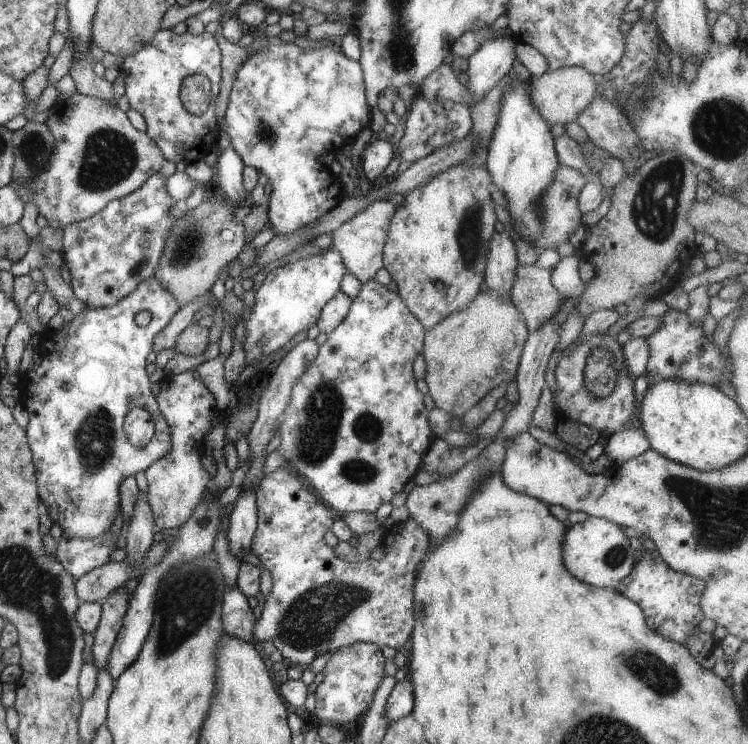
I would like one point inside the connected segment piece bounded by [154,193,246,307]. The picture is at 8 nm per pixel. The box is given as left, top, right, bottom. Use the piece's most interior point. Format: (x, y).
(206, 238)

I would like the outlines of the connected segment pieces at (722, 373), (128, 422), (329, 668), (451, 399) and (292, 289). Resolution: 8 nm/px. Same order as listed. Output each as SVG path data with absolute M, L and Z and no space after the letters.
M669 308L659 317L659 328L653 334L645 336L645 342L647 342L647 348L649 349L647 364L644 370L647 384L655 384L659 380L672 380L699 382L699 384L718 387L724 381L730 382L731 362L729 362L727 352L721 353L719 349L716 349L713 345L711 335L703 335L701 326L701 324L697 326L695 322L691 322L684 311L678 311L673 308Z
M135 406L123 417L122 429L127 441L138 448L145 447L155 431L151 414Z
M355 642L332 652L323 666L323 680L319 682L314 694L314 713L322 723L341 725L355 720L371 702L373 692L379 681L385 676L383 663L385 658L379 646L367 642Z
M482 286L479 294L463 310L452 312L441 322L425 331L421 352L425 365L423 380L427 384L428 393L434 406L459 419L462 414L467 412L467 409L475 406L475 403L494 386L501 384L501 382L508 383L516 375L523 343L527 335L525 320L519 316L511 299L501 298Z
M333 249L271 269L254 291L251 308L241 312L237 318L243 322L245 330L242 345L244 364L261 362L283 348L294 334L315 325L325 302L340 290L339 281L345 272L340 254Z

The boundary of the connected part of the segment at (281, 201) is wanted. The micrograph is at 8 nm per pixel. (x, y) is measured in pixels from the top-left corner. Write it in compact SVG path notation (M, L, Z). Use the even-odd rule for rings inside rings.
M276 36L269 37L269 44L259 50L257 54L251 54L239 68L237 72L232 74L233 82L231 82L231 90L229 90L229 98L227 108L225 110L225 132L229 136L230 145L232 149L239 155L244 166L249 166L258 170L259 173L265 174L268 183L271 185L271 193L268 200L268 222L267 227L275 235L283 236L283 234L294 233L295 230L302 229L303 226L311 226L313 222L317 222L323 214L327 214L327 211L336 204L339 204L338 197L335 197L335 188L337 187L338 176L333 175L329 168L323 166L318 160L317 156L323 154L323 152L337 152L345 145L352 144L357 137L357 133L364 127L369 126L371 114L370 108L367 106L367 100L365 100L365 85L363 82L363 73L358 61L352 61L346 58L341 49L333 44L325 44L325 46L319 46L319 48L302 49L292 42L283 42Z

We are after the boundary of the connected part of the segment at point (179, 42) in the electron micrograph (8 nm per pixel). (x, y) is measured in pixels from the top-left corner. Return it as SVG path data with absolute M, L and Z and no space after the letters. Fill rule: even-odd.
M159 29L153 35L151 42L148 42L135 54L126 56L121 62L119 74L123 76L124 95L127 97L130 108L143 117L145 133L159 147L165 160L170 160L173 164L180 161L192 164L215 150L219 129L217 122L215 122L216 116L213 106L220 91L221 65L219 62L221 62L221 51L211 33L203 31L198 35L191 35L191 33L178 35L170 29ZM190 74L203 74L210 80L209 107L200 116L187 112L180 101L181 81Z

